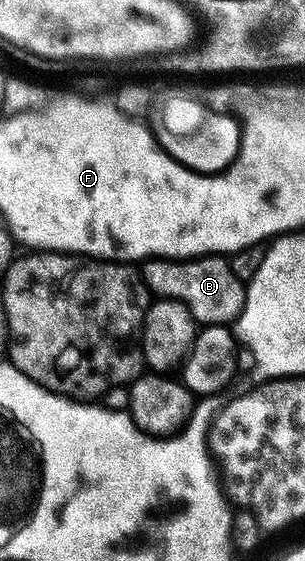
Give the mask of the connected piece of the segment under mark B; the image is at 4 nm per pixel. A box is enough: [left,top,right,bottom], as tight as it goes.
[140,255,246,325]

